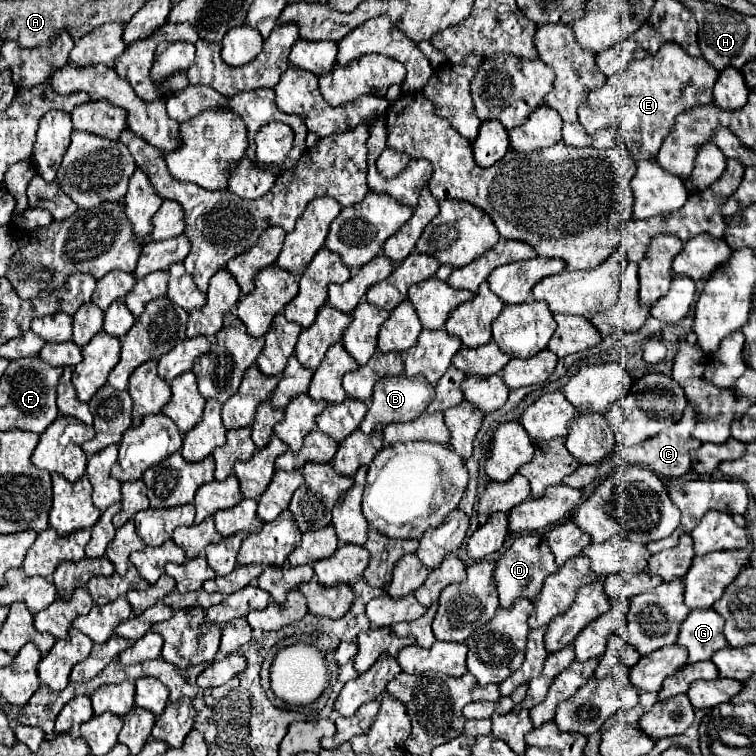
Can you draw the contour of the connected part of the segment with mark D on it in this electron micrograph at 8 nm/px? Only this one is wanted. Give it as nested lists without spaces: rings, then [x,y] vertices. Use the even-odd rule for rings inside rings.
[[[526,533],[526,535],[516,537],[512,547],[498,559],[496,569],[494,569],[494,581],[496,581],[496,591],[500,597],[500,607],[512,607],[514,599],[520,599],[520,597],[536,601],[544,579],[556,571],[558,571],[558,565],[542,535]]]

